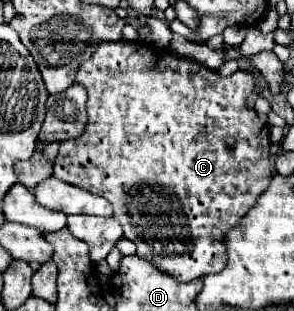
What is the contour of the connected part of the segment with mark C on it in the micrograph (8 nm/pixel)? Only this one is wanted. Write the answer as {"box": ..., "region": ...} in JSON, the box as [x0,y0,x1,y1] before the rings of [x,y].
{"box":[54,39,274,281],"region":[[[120,39],[120,41],[100,41],[96,45],[94,55],[78,67],[74,83],[86,87],[88,91],[88,103],[86,103],[88,125],[78,139],[68,139],[60,143],[60,151],[54,161],[54,175],[70,185],[82,187],[94,195],[102,195],[104,199],[108,199],[114,207],[114,219],[120,221],[124,229],[124,237],[136,243],[136,255],[150,261],[158,271],[168,273],[178,281],[192,281],[192,279],[200,279],[204,275],[218,273],[220,269],[224,269],[224,245],[222,245],[224,231],[240,223],[240,217],[246,215],[246,211],[252,207],[256,197],[268,187],[274,175],[272,161],[270,161],[270,129],[258,119],[256,111],[246,105],[246,99],[258,89],[256,75],[252,71],[238,69],[236,73],[224,77],[218,71],[208,69],[200,61],[194,61],[188,57],[186,59],[174,57],[168,51],[156,49],[144,41]]]}

